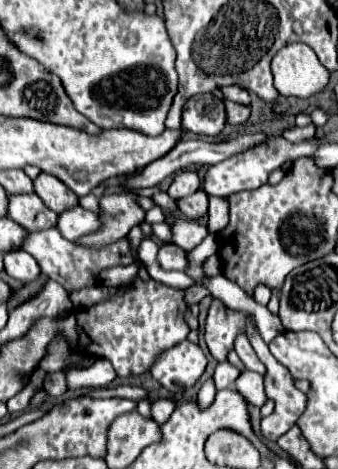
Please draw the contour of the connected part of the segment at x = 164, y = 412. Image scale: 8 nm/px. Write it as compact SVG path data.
M156 399L156 401L152 401L152 405L150 405L152 419L154 419L158 425L162 425L162 423L172 415L174 407L176 407L176 403L170 401L170 399Z

